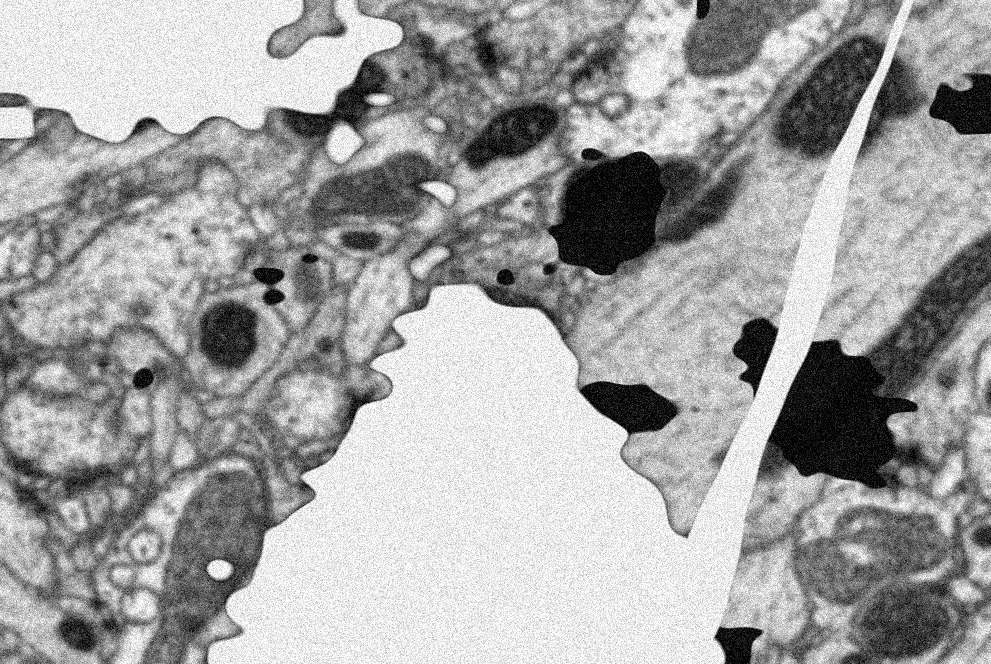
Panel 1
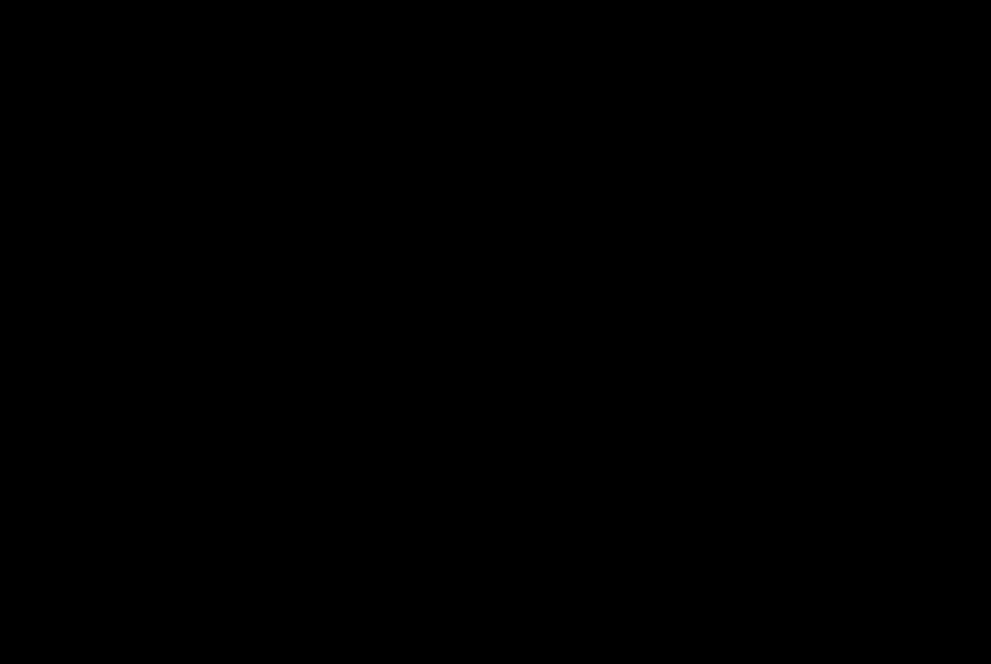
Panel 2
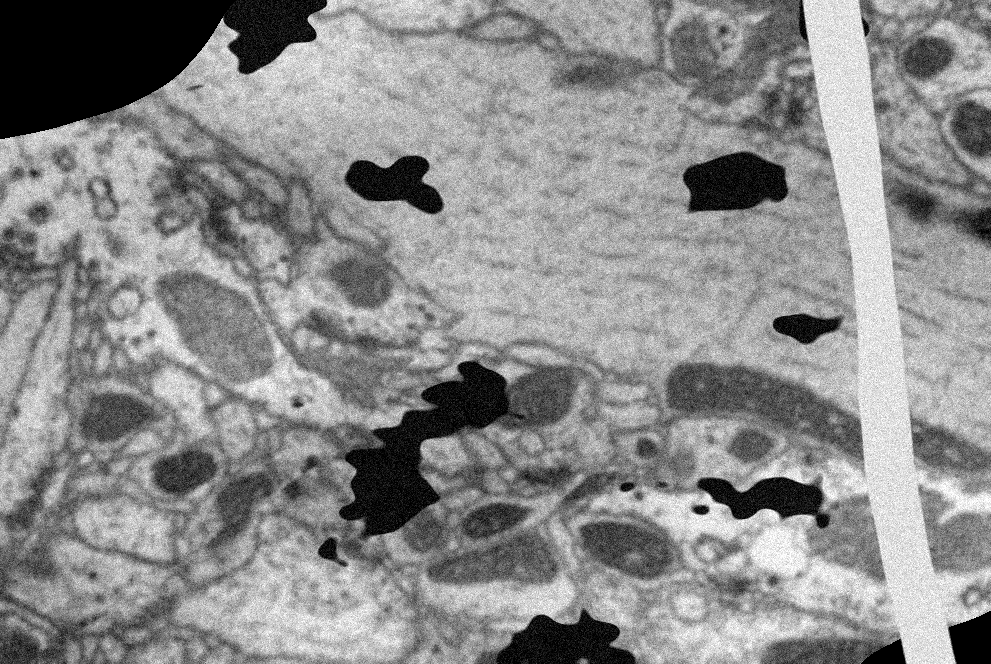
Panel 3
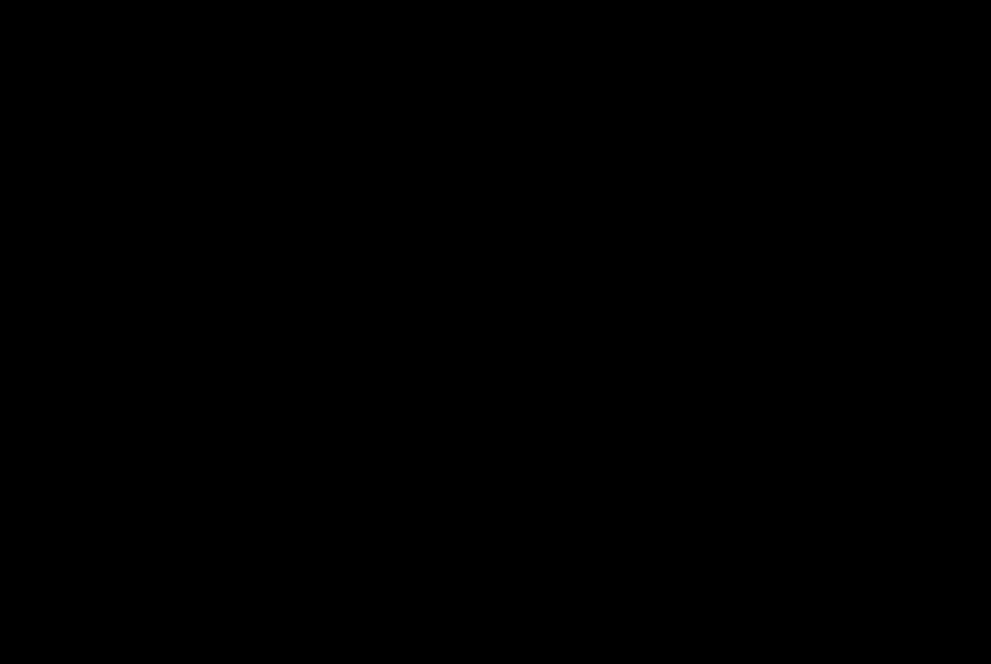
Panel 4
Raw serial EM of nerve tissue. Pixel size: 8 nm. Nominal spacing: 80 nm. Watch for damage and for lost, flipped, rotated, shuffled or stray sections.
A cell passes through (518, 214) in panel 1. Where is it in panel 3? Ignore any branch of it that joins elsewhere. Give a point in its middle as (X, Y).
(825, 536)

